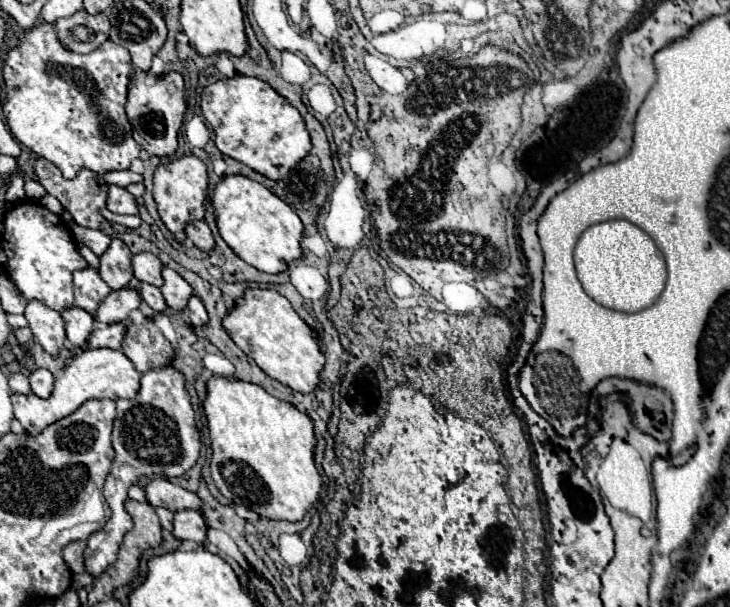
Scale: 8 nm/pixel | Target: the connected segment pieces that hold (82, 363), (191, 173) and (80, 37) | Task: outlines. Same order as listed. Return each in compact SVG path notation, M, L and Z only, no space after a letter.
M84 350L80 356L72 358L70 366L64 370L60 378L56 378L54 390L50 398L38 398L36 394L12 394L12 406L14 416L20 420L26 432L38 434L46 424L52 424L54 420L60 420L62 416L72 414L78 410L86 400L120 400L120 398L134 398L140 388L140 374L132 366L132 362L120 352L120 350Z
M186 154L168 164L160 164L154 172L154 200L158 206L158 214L166 228L174 234L176 240L184 242L184 224L204 218L204 200L206 200L208 176L206 166L194 154Z
M80 10L70 18L60 18L54 26L62 46L78 54L88 54L98 48L108 40L110 32L110 20L104 12L92 16L86 10Z

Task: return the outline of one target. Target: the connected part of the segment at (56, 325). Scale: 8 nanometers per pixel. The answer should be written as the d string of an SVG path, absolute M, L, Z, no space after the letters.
M30 300L24 312L28 326L34 334L34 340L52 356L56 356L64 348L66 332L64 332L64 320L60 312L48 308L40 300Z

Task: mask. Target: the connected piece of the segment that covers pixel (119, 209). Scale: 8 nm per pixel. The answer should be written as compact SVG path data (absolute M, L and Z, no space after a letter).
M108 186L106 208L114 214L138 214L134 196L126 192L126 188L120 188L120 186Z

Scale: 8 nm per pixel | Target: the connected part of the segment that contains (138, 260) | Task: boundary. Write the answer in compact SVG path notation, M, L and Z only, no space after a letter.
M142 252L142 254L136 254L132 258L132 270L134 270L134 278L136 280L160 286L162 284L160 268L162 268L162 262L154 254Z

